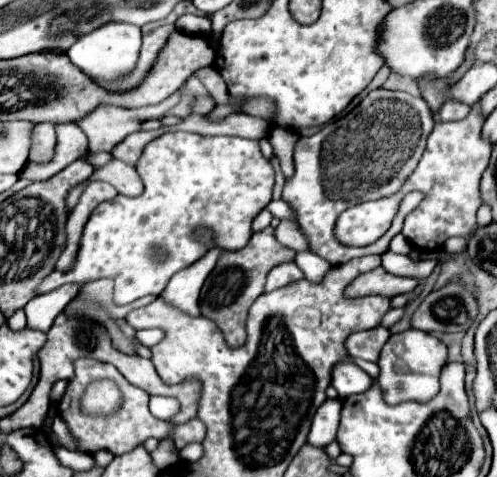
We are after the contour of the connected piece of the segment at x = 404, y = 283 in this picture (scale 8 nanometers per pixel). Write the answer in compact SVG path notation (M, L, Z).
M377 267L365 275L359 275L347 289L347 297L365 297L365 295L401 295L411 293L417 287L417 279L411 277L395 277L387 273L383 267Z

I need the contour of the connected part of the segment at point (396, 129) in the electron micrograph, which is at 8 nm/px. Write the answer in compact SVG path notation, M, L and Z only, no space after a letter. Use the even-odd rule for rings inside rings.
M377 89L371 91L367 101L357 109L335 119L335 123L327 123L319 133L299 137L295 145L295 175L285 183L283 201L297 213L297 221L309 237L313 253L321 255L331 265L343 265L355 257L383 255L389 249L389 241L401 232L405 217L394 217L389 233L369 247L341 245L333 237L333 225L343 209L363 201L389 197L399 191L409 173L415 171L435 125L429 113L431 109L421 97L403 91Z

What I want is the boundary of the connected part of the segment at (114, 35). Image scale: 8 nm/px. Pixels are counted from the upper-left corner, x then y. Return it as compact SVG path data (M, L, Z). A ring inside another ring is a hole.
M111 21L111 23L105 23L85 35L81 35L77 39L77 43L67 51L67 55L89 77L115 81L119 77L125 77L135 67L137 57L139 57L139 49L141 49L141 29L131 23Z

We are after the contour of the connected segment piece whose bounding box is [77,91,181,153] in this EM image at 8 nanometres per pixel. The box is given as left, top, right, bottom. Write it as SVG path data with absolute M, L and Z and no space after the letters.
M181 91L171 95L159 105L153 107L141 107L141 109L121 109L121 107L109 107L101 105L97 111L89 113L85 119L77 121L81 129L85 129L85 135L89 137L89 151L111 153L115 145L119 145L127 135L141 131L141 123L147 119L159 119L169 109L171 103L177 103L181 99Z

